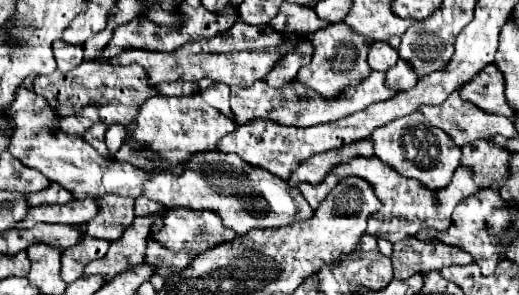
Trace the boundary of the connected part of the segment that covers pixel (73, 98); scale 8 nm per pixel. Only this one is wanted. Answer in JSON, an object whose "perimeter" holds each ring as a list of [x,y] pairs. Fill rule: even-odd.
{"perimeter":[[[87,60],[81,62],[77,68],[73,68],[67,74],[53,72],[49,76],[37,76],[33,90],[43,96],[53,110],[59,114],[69,114],[69,112],[79,112],[87,102],[91,104],[101,104],[101,120],[105,120],[107,126],[113,122],[121,124],[131,124],[129,116],[137,114],[137,108],[149,98],[155,96],[155,86],[147,82],[145,70],[139,64],[129,64],[129,66],[115,66],[99,60]],[[89,96],[89,98],[87,98]],[[131,110],[131,112],[127,112]]]}

